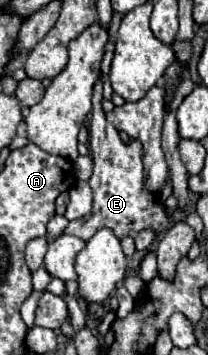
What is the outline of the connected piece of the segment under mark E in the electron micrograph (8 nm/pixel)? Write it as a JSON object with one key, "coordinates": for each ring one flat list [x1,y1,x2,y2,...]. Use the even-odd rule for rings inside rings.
{"coordinates":[[102,79,96,81,92,93,92,119,90,119,88,147,94,159,94,173,90,177,90,187,94,191,94,209,88,217,70,221,64,233,88,241,102,227,112,229,120,239,136,237,142,229,154,229,156,233,164,231,170,225,170,221,166,217,166,211,162,209,160,195,146,191,142,183,144,181,142,145,136,139,132,139,130,145,124,145,120,141,118,131,112,127,112,123,106,121,106,113,102,109]]}

